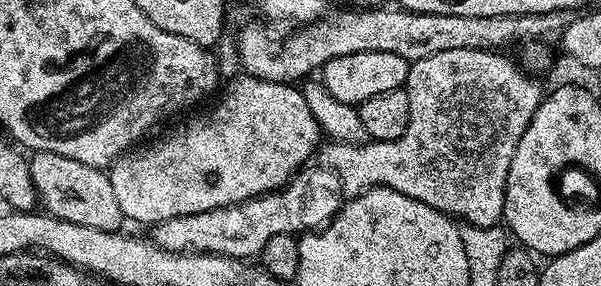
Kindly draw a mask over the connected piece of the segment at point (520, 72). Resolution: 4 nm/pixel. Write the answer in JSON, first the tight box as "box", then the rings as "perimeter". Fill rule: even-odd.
{"box":[316,48,544,226],"perimeter":[[[452,48],[452,52],[436,52],[436,56],[424,56],[424,60],[410,63],[404,87],[410,115],[404,136],[391,142],[370,140],[361,145],[330,140],[317,151],[316,162],[330,166],[331,176],[338,178],[347,199],[374,186],[387,186],[463,223],[472,226],[499,225],[503,221],[508,168],[512,168],[516,144],[520,144],[520,136],[524,136],[544,97],[544,90],[538,87],[539,79],[523,70],[517,61],[509,62],[506,56],[493,50]]]}

